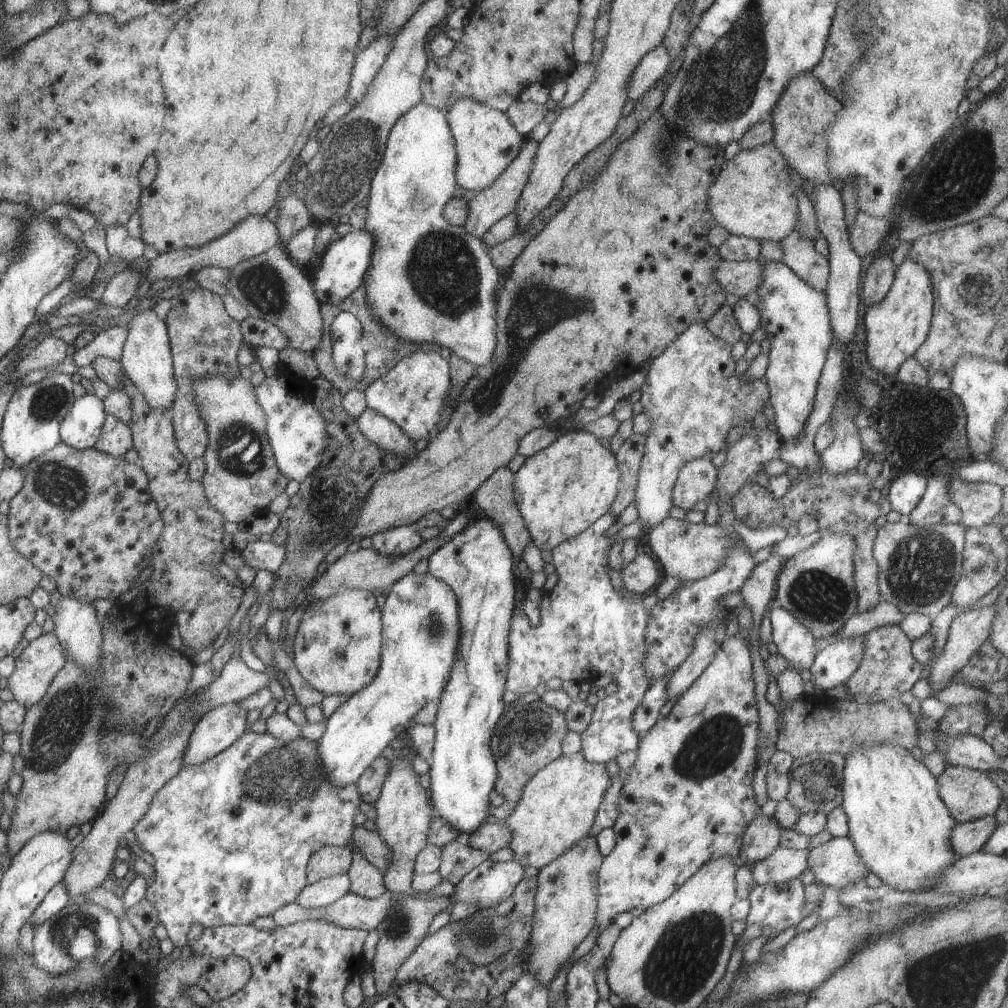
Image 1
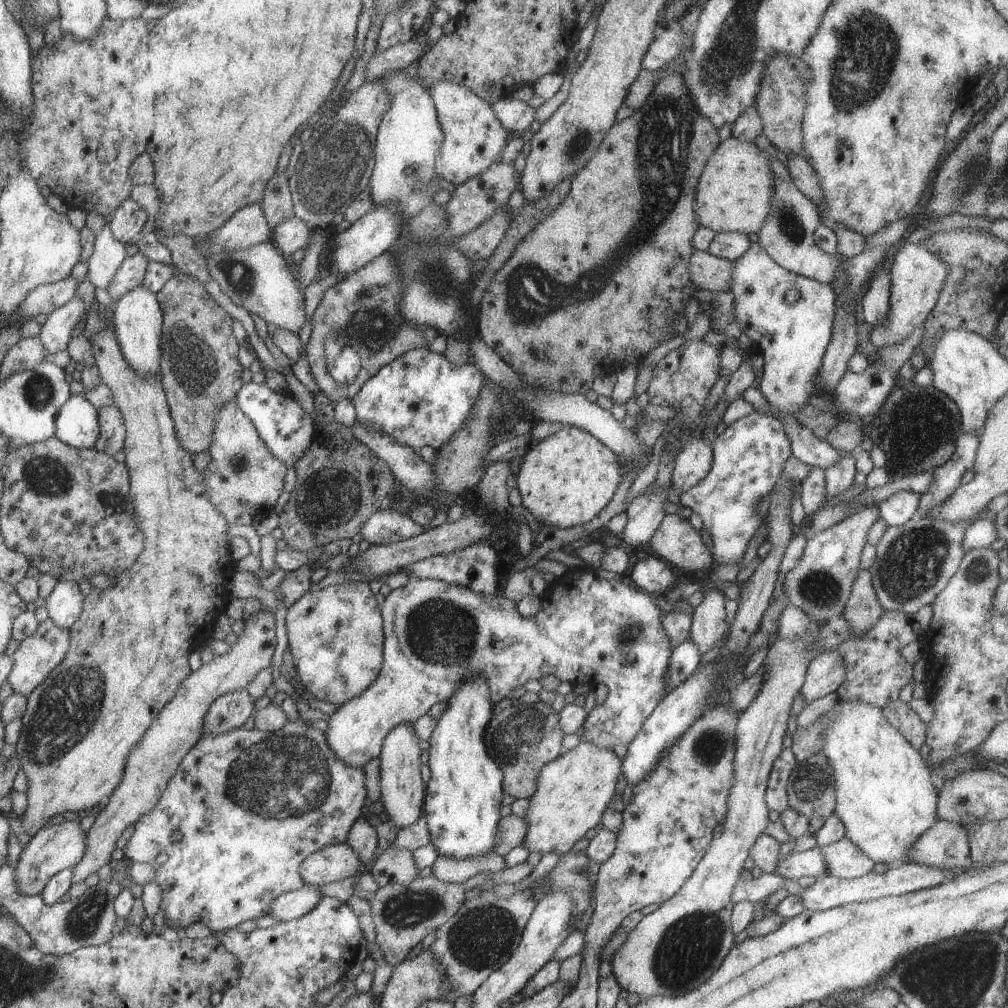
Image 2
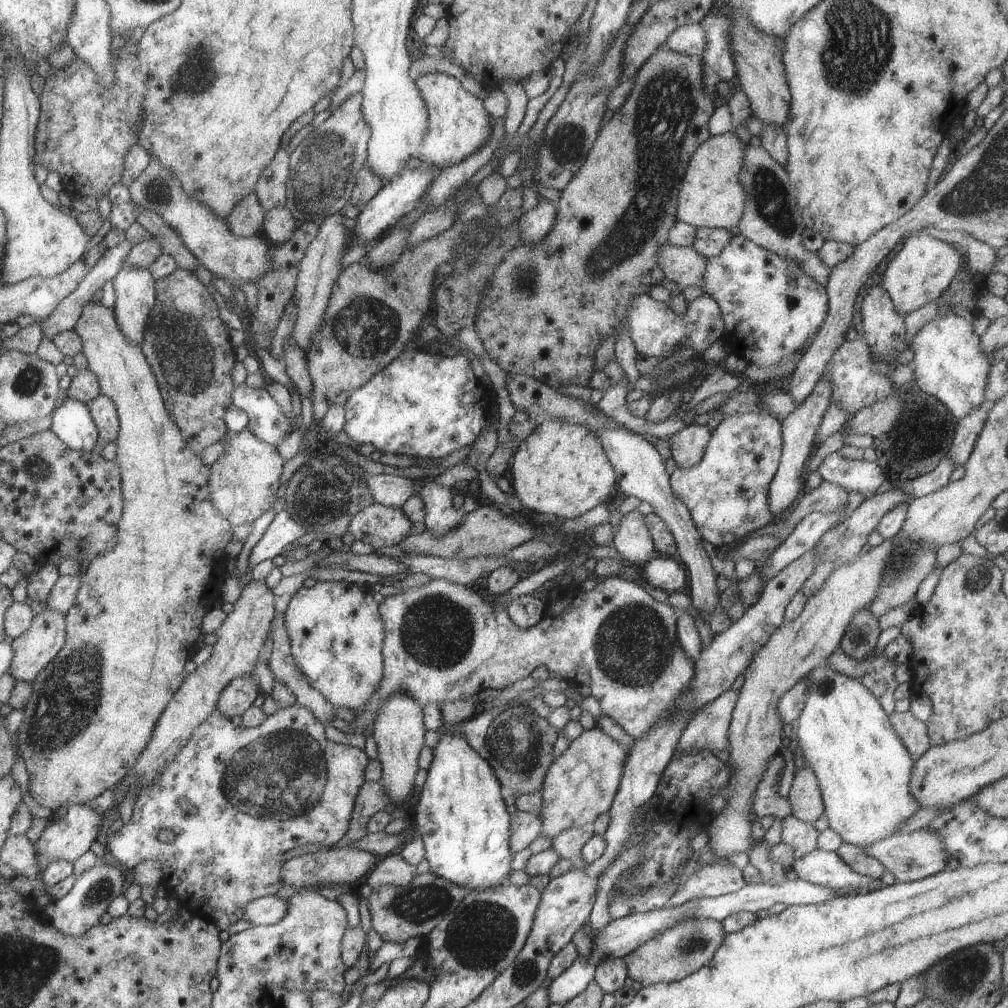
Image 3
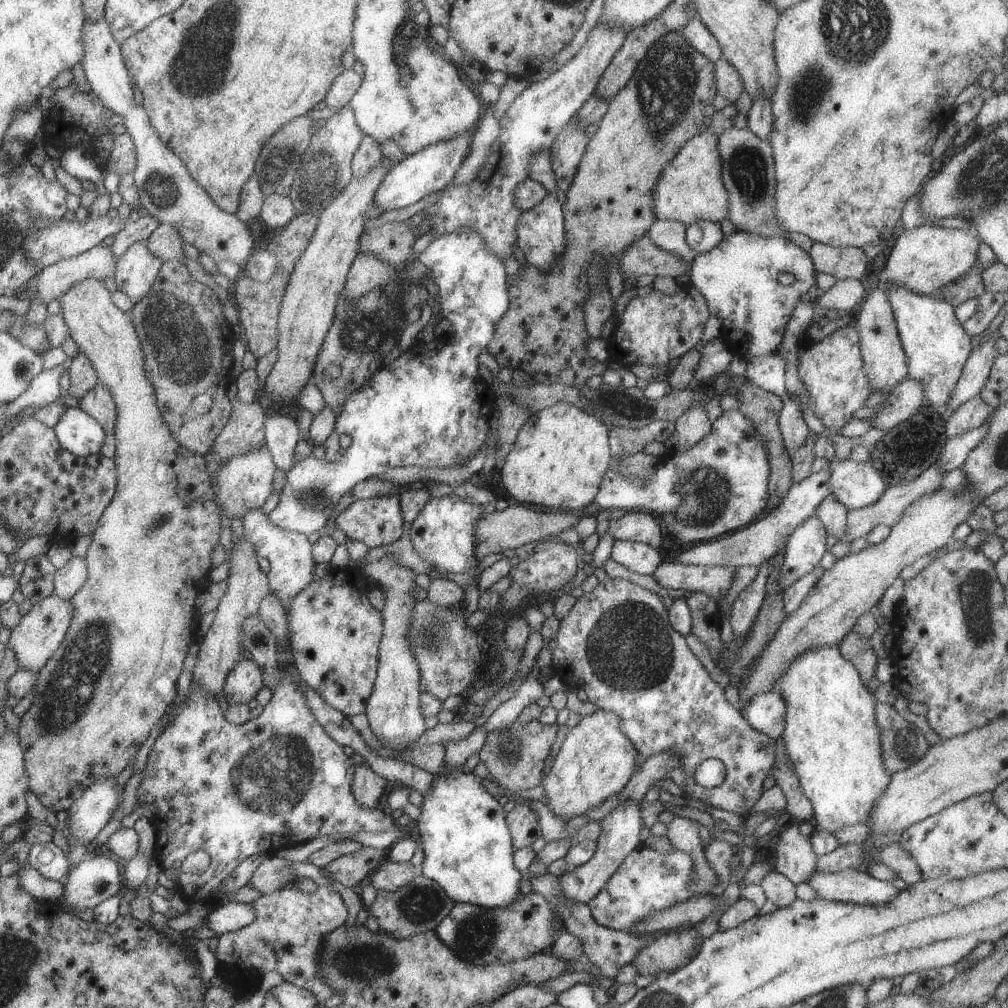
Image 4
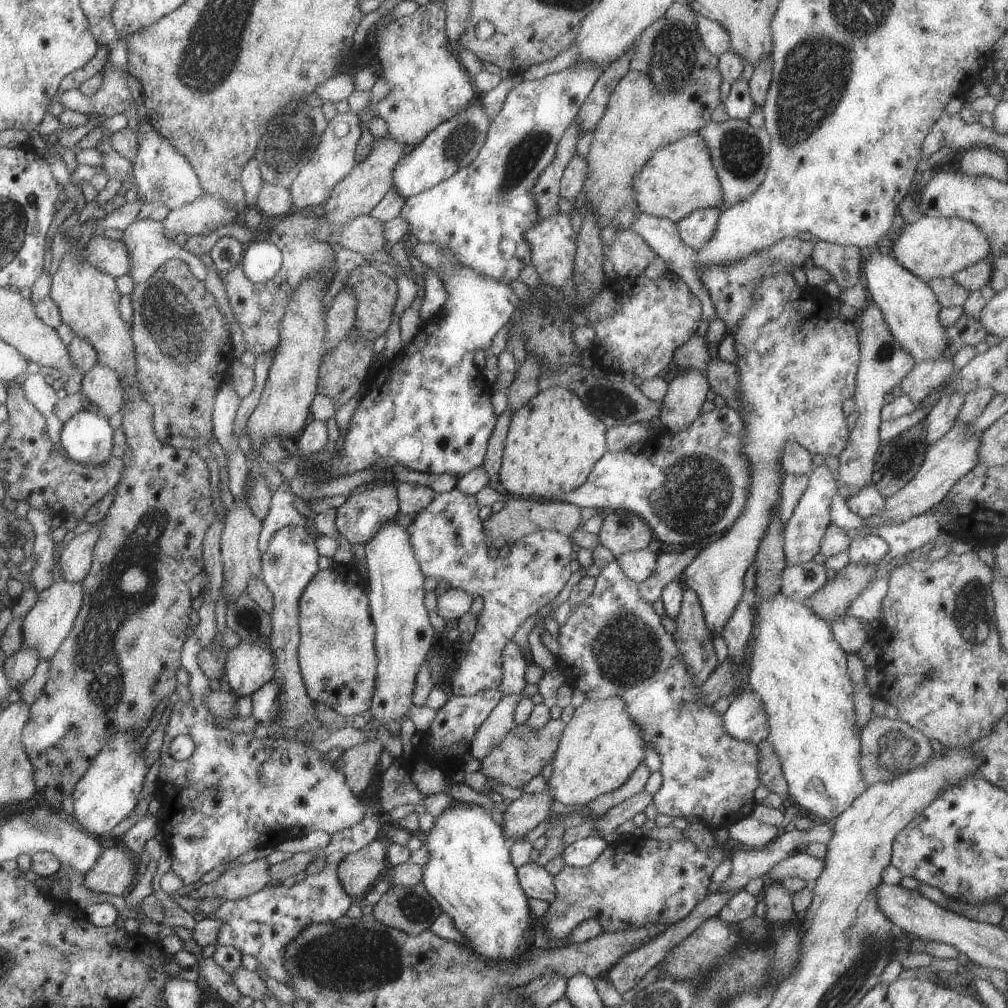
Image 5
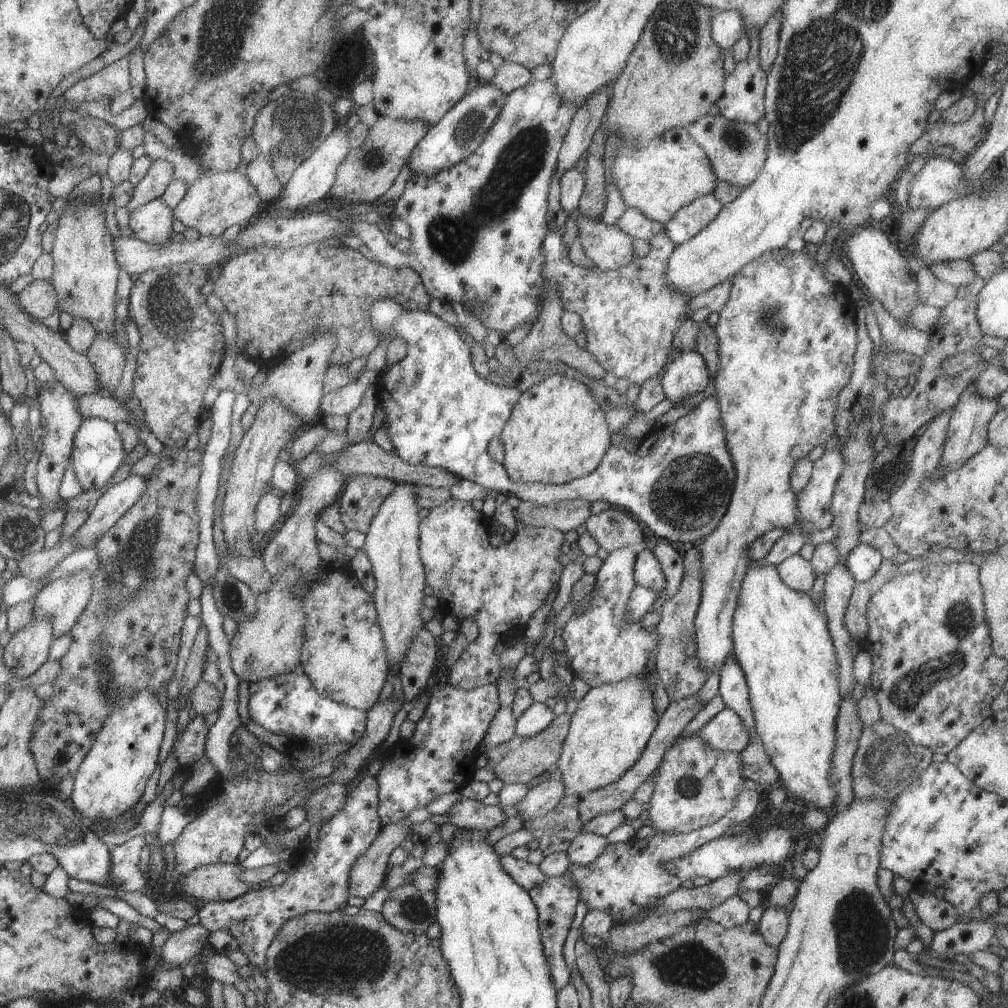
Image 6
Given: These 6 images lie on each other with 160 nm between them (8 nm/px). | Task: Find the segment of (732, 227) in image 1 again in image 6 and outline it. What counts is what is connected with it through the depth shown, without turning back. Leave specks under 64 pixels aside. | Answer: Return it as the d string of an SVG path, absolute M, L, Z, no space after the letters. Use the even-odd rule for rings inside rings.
M688 128L672 129L659 137L653 138L643 147L622 145L616 149L615 159L611 168L613 183L620 191L627 207L637 208L649 219L659 223L667 223L675 214L696 198L712 195L718 184L711 162L707 154L690 136Z

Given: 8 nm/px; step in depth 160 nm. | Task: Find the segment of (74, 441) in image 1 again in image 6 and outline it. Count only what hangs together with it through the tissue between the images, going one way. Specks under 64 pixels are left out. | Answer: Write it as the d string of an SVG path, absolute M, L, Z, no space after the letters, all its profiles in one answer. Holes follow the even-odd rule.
M98 417L84 419L75 434L75 450L72 457L72 464L81 488L84 491L102 488L123 464L126 454L115 423Z

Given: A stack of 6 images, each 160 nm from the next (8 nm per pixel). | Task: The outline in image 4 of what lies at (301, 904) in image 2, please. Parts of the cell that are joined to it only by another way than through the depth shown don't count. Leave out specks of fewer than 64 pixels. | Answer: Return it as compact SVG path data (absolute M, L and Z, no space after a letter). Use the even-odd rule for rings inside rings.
M230 900L214 908L206 917L206 926L219 934L230 933L251 925L257 914L252 903Z

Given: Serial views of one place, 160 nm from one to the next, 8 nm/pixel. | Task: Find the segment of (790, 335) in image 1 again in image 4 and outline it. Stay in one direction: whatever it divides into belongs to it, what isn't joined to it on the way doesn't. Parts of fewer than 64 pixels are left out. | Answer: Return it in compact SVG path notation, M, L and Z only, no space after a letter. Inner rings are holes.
M736 231L724 237L712 250L696 254L691 262L690 280L694 284L694 293L702 294L708 303L710 312L721 322L722 338L733 356L741 359L755 359L778 355L786 324L792 318L792 310L800 302L813 302L823 293L815 283L813 260L809 252L804 251L788 237L766 238L752 233ZM780 272L794 274L796 281L790 286L781 285L776 276ZM851 458L842 459L832 463L829 469L833 493L848 510L871 505L888 487L870 461L861 463Z

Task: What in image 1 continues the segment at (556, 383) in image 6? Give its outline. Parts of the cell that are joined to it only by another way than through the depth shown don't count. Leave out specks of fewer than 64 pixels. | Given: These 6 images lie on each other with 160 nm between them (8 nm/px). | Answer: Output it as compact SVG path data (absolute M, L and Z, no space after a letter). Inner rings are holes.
M582 428L561 434L550 446L526 457L513 477L518 510L531 540L542 552L550 552L561 542L583 533L618 499L620 473L615 454Z

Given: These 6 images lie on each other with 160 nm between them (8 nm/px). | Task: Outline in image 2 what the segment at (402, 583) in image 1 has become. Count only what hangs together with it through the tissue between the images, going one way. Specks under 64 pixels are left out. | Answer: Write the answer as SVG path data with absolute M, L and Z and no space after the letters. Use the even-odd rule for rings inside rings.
M590 567L569 568L568 572L555 582L548 584L545 591L540 596L541 607L540 610L531 617L525 617L518 612L517 602L512 599L507 599L505 596L498 595L493 599L482 598L480 594L475 593L468 587L462 585L448 584L447 582L436 579L421 579L418 577L410 577L407 584L403 587L392 589L390 594L385 598L383 606L384 630L386 631L386 638L384 641L384 662L383 670L378 676L378 680L366 689L360 696L351 698L344 705L340 705L334 714L328 716L329 727L325 730L327 742L336 756L346 763L349 767L360 767L371 762L372 759L378 759L383 750L383 742L387 738L387 734L391 733L393 728L403 723L412 724L427 712L436 703L447 702L447 700L455 693L456 687L468 677L472 675L480 675L488 681L491 692L491 701L495 705L496 702L504 700L516 688L520 688L526 684L528 680L539 680L546 674L552 674L556 678L560 678L565 687L566 676L568 676L568 666L582 666L580 668L580 680L586 680L588 683L596 685L604 683L609 688L609 695L602 704L595 706L586 717L582 725L582 732L580 731L581 740L595 744L601 749L612 750L615 744L629 745L632 739L640 732L642 723L652 714L653 709L664 697L665 676L667 675L670 657L672 656L671 642L668 640L667 634L663 631L661 625L661 618L663 611L658 609L655 604L656 597L638 589L634 585L626 584L624 581L611 579L606 580L598 577L596 572Z

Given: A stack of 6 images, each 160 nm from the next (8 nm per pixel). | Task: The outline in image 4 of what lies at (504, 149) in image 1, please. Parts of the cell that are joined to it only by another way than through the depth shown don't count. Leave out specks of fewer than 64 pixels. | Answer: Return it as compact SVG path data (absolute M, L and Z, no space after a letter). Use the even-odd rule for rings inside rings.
M419 30L406 46L407 65L410 68L406 88L411 94L412 120L392 138L406 155L416 154L437 142L449 141L461 132L474 132L485 107L460 68L446 57L430 37L427 40L426 36L427 30Z

